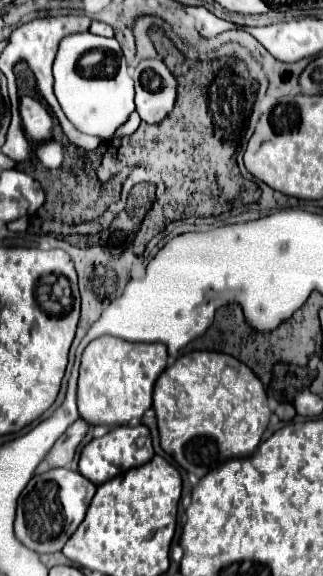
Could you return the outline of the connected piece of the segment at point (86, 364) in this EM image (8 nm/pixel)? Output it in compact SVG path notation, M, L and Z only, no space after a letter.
M100 336L92 340L82 352L78 378L78 412L88 424L120 426L142 414L152 406L152 388L160 372L166 368L166 346L136 344L114 336Z

